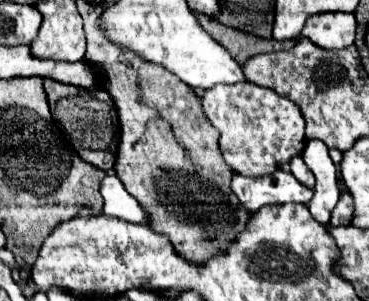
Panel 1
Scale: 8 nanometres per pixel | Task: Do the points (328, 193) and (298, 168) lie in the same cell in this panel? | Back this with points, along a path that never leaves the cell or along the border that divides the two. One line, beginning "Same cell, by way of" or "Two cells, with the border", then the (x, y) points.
Two cells, with the border (301, 155), (303, 161), (306, 163), (306, 166), (312, 171), (312, 174), (314, 175), (314, 189)

